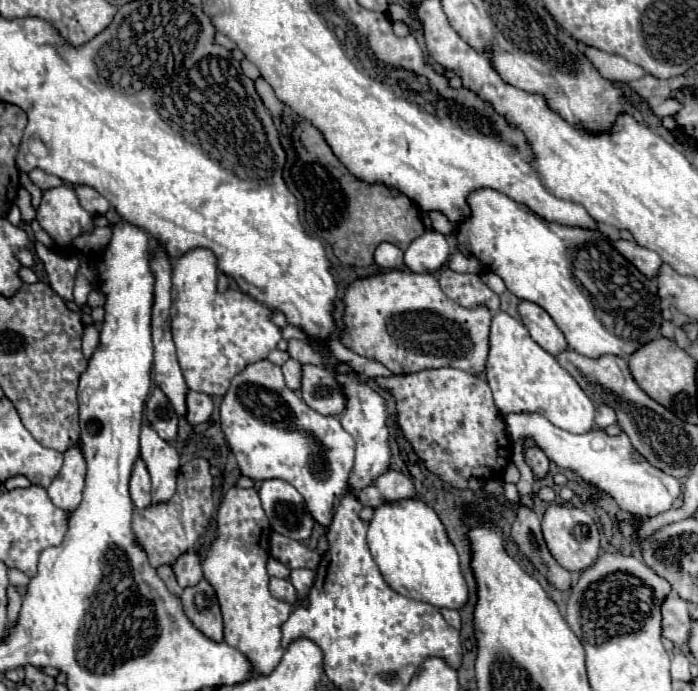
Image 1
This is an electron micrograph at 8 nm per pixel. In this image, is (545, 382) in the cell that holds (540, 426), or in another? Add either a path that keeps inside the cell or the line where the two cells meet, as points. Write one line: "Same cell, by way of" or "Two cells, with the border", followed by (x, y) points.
Two cells, with the border (503, 416), (513, 412), (539, 413), (553, 424), (556, 424), (556, 427), (575, 434), (588, 433), (588, 431), (593, 431), (596, 427)

